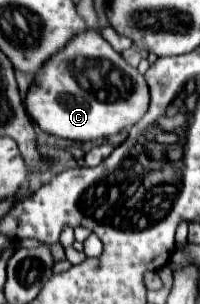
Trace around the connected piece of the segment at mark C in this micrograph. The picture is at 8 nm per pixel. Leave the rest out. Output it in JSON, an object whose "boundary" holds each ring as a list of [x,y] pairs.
{"boundary":[[[96,29],[82,31],[82,35],[76,35],[66,47],[62,47],[62,51],[52,55],[44,63],[44,67],[36,71],[34,83],[30,85],[24,101],[28,115],[42,131],[74,141],[110,137],[122,129],[130,129],[146,113],[148,103],[150,103],[150,93],[144,75],[140,75],[138,69],[130,67],[124,61],[124,57],[118,55],[102,37],[102,33]]]}

